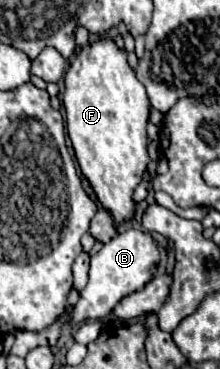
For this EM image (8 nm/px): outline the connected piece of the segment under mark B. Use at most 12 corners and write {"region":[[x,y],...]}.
{"region":[[149,232],[117,234],[91,258],[69,324],[113,312],[159,262]]}

